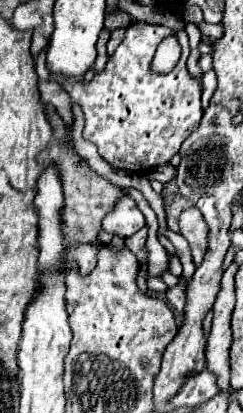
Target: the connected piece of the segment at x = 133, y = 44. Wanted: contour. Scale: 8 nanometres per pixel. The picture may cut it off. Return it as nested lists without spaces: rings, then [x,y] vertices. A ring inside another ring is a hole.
[[[133,22],[127,28],[123,42],[117,46],[114,57],[107,60],[107,66],[90,82],[84,83],[83,76],[68,78],[54,75],[47,70],[46,53],[48,45],[36,59],[36,72],[39,79],[54,81],[77,102],[85,116],[83,138],[93,142],[99,150],[99,156],[119,170],[137,170],[147,172],[171,160],[171,154],[177,154],[181,142],[197,130],[203,108],[201,108],[201,88],[193,80],[185,62],[189,56],[189,44],[185,32],[179,32],[181,58],[169,74],[157,74],[151,70],[151,60],[163,38],[171,30],[167,26]]]

